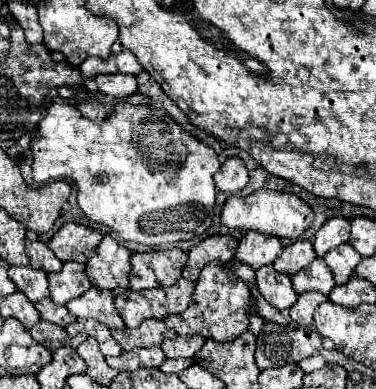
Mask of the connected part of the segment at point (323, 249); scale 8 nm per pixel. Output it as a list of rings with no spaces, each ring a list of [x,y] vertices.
[[[336,216],[332,220],[328,220],[314,236],[312,244],[314,244],[314,250],[316,250],[316,256],[318,258],[324,258],[328,250],[348,242],[348,236],[350,236],[350,220],[342,218],[342,216]]]

